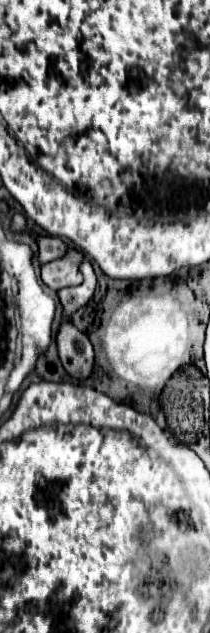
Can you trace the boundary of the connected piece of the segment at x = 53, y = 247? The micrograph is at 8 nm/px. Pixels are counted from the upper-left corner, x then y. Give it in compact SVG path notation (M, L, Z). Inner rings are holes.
M40 236L38 238L38 248L40 248L38 256L40 256L42 264L66 256L66 250L68 250L66 242L62 242L60 238L54 238L54 236Z

